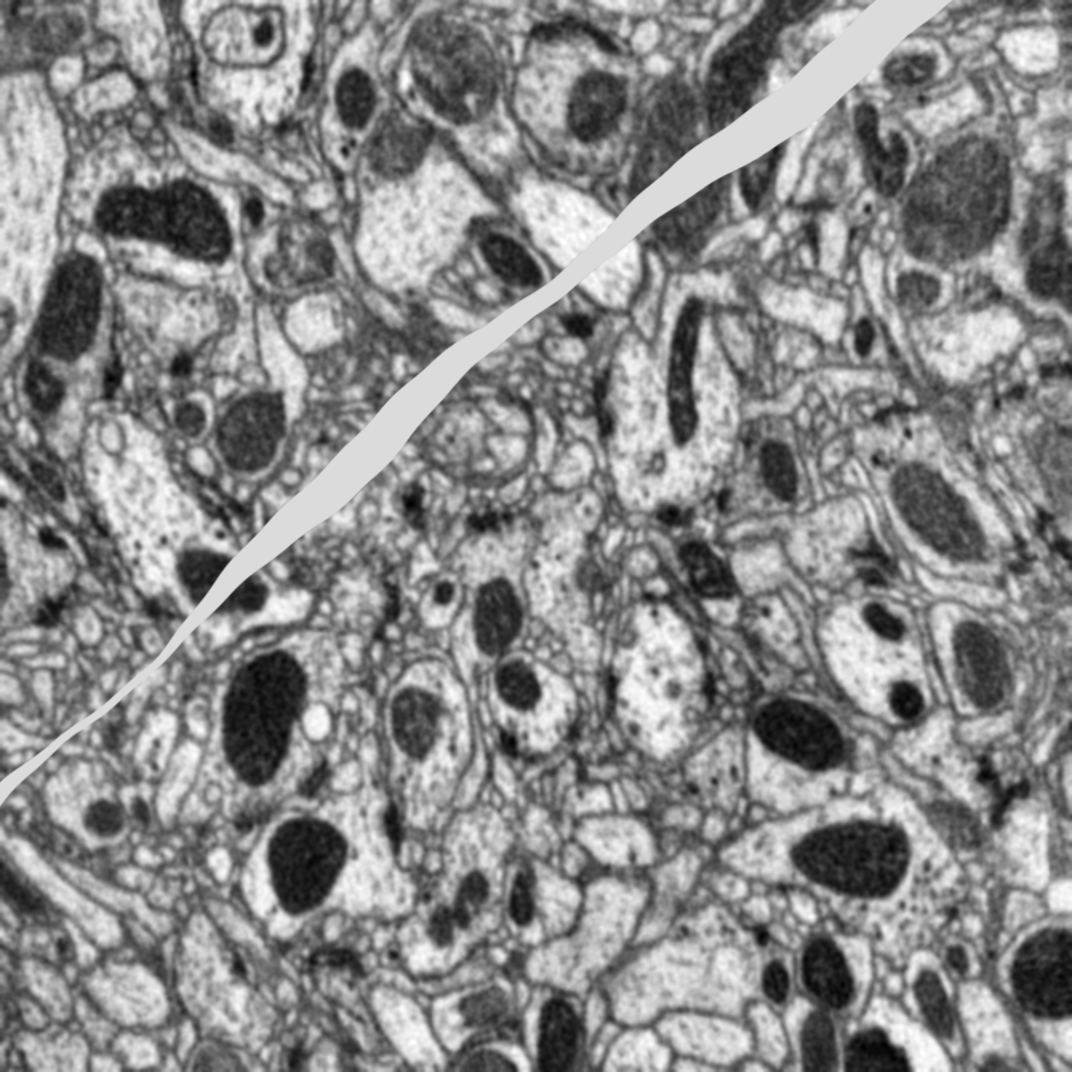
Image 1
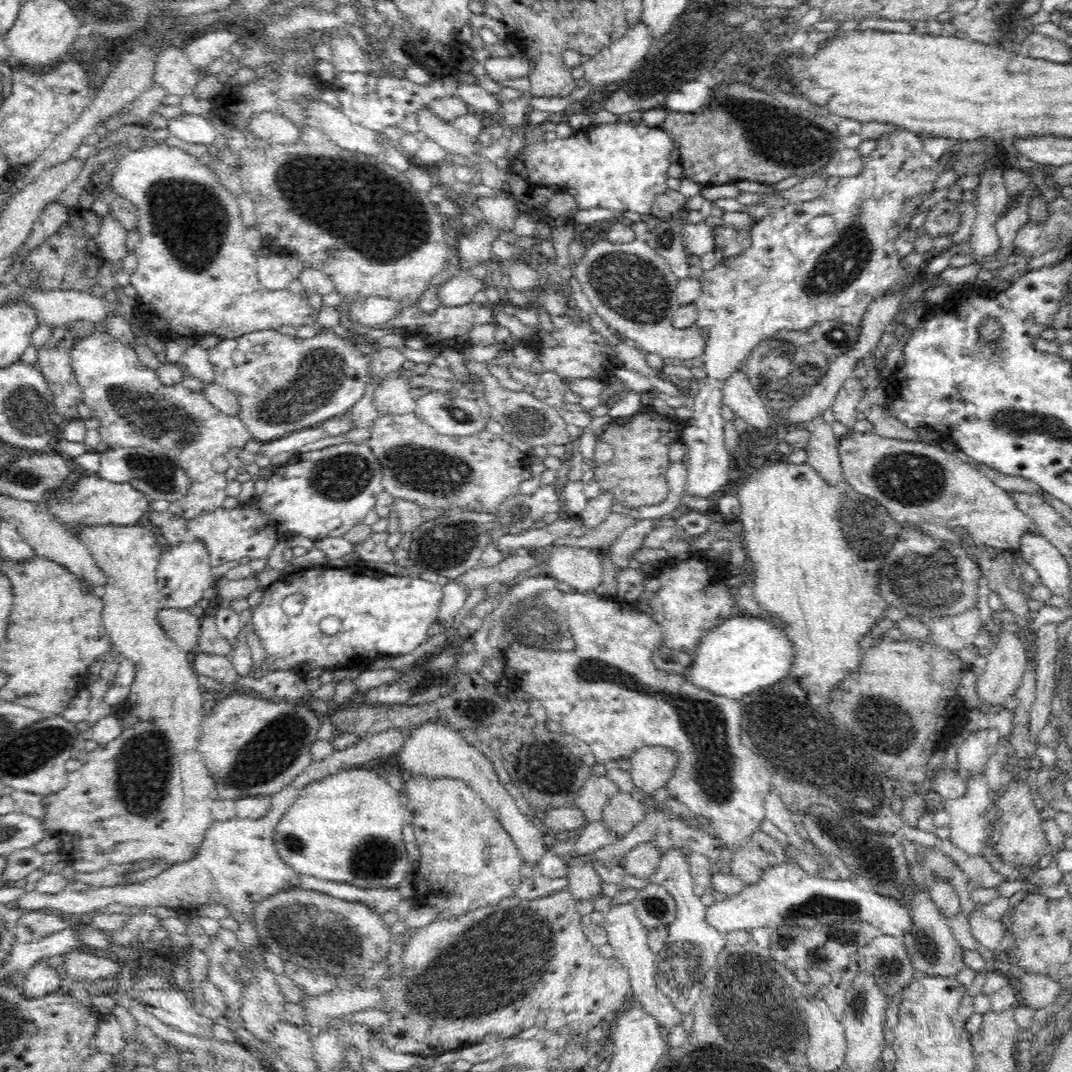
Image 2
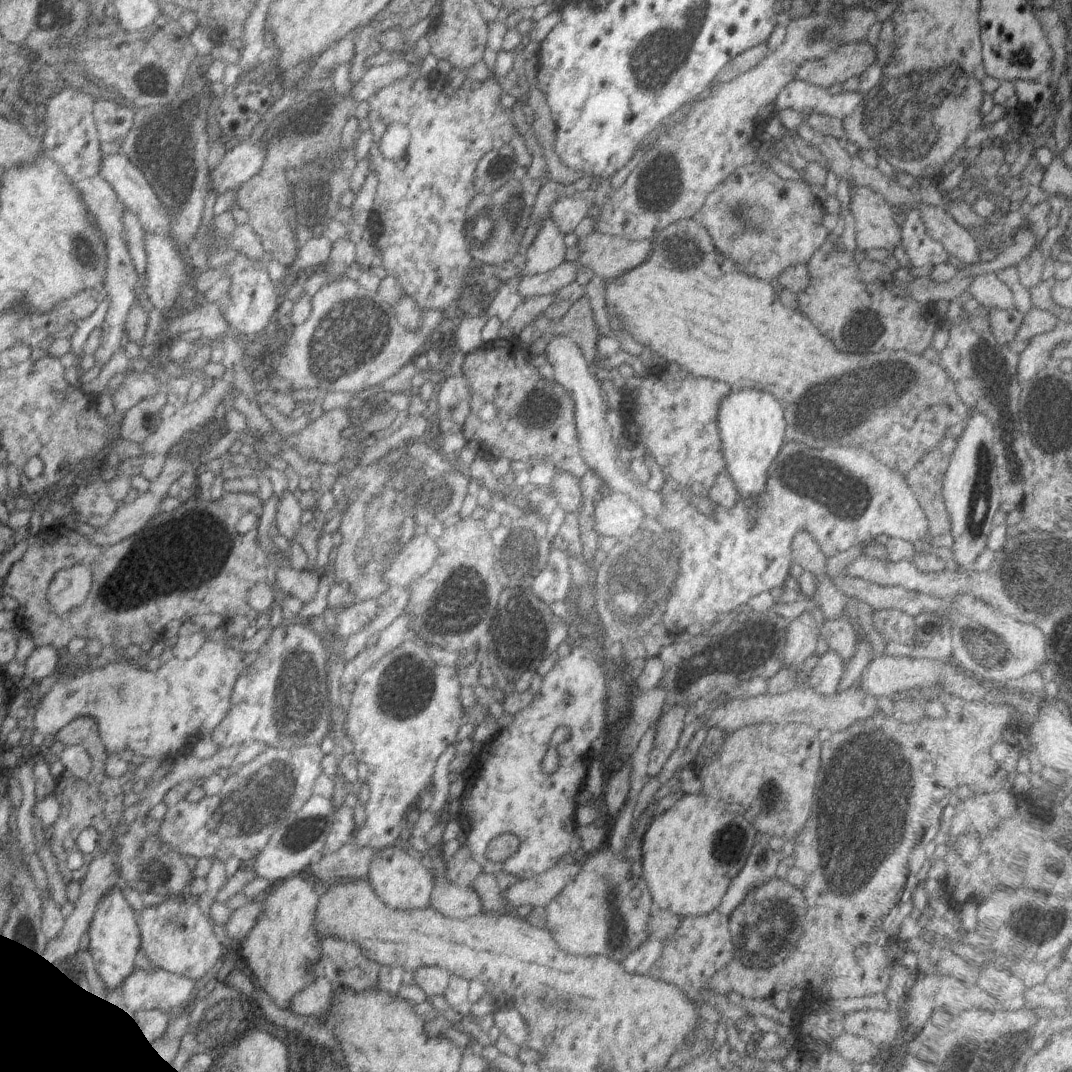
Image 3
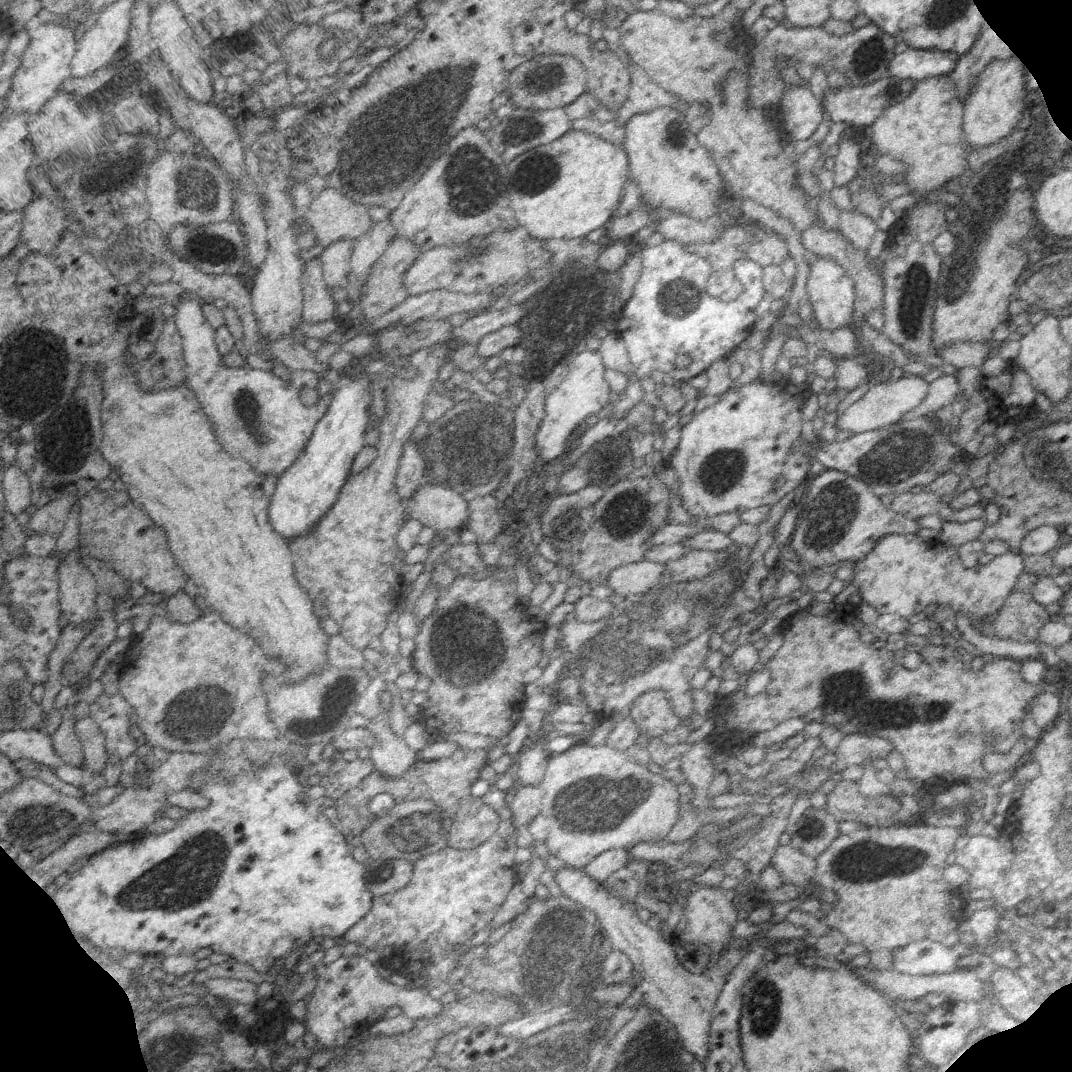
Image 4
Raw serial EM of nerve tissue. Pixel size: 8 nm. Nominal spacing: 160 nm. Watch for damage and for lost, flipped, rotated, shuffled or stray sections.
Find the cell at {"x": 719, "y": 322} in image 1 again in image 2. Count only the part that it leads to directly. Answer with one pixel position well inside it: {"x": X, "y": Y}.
{"x": 648, "y": 770}

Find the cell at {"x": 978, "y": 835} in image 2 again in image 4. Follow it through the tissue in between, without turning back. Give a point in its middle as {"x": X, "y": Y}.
{"x": 15, "y": 484}

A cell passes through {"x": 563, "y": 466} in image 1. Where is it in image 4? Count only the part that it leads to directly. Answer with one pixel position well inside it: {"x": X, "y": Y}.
{"x": 439, "y": 509}

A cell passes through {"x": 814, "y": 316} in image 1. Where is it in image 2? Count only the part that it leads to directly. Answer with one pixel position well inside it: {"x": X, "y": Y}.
{"x": 693, "y": 942}

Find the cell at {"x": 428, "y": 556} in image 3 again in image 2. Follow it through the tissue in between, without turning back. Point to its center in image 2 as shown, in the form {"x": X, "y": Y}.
{"x": 455, "y": 417}

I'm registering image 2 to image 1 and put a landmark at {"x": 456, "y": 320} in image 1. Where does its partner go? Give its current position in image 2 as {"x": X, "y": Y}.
{"x": 705, "y": 505}

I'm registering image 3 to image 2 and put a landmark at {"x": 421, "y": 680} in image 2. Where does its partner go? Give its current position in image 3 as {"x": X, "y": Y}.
{"x": 633, "y": 724}

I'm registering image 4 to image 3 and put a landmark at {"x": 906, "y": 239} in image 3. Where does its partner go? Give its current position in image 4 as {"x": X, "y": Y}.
{"x": 66, "y": 599}

